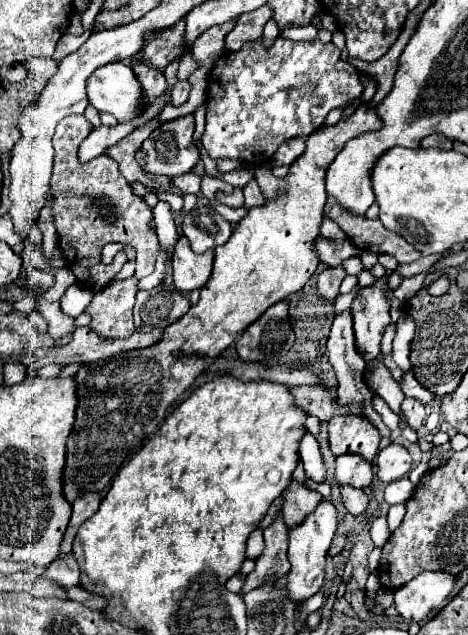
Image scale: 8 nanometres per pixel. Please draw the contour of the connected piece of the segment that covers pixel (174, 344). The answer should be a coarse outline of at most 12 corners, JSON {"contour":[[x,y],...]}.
{"contour":[[381,129],[307,137],[159,343],[83,363],[63,495],[103,493],[169,407],[309,281],[325,173]]}

